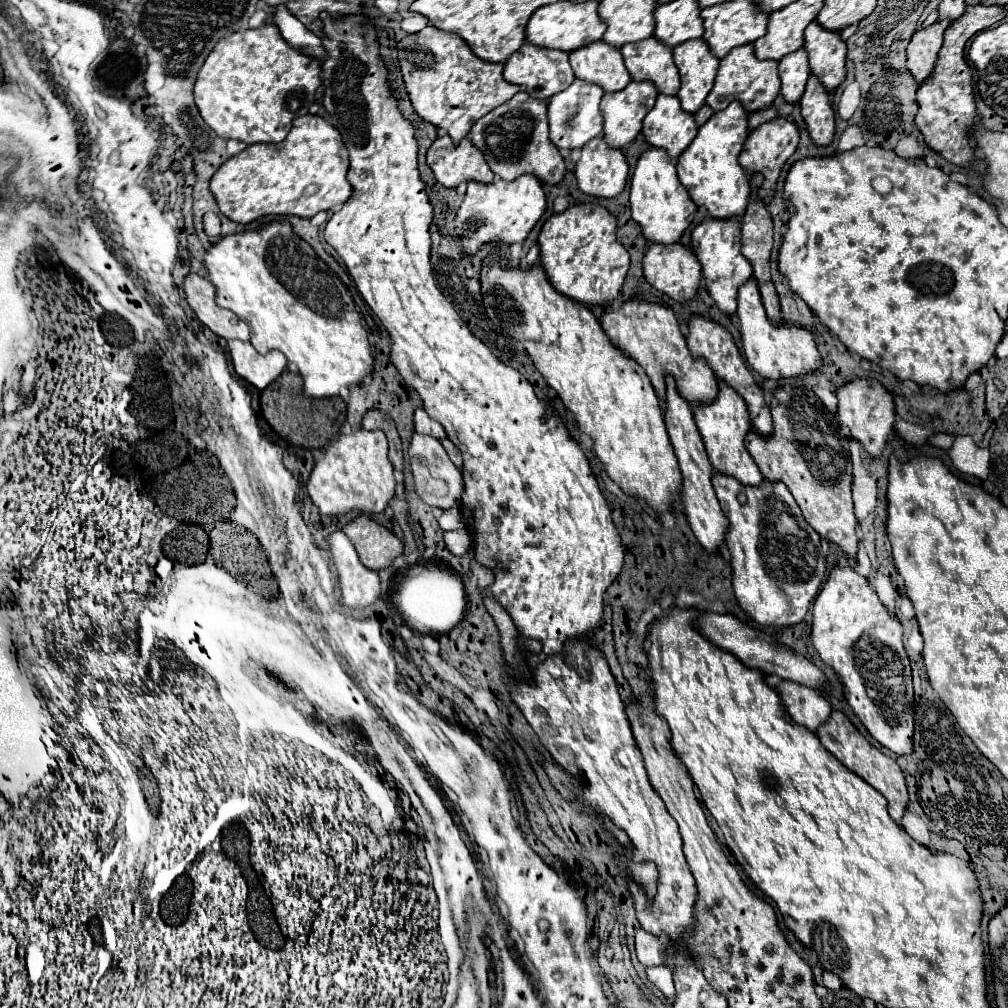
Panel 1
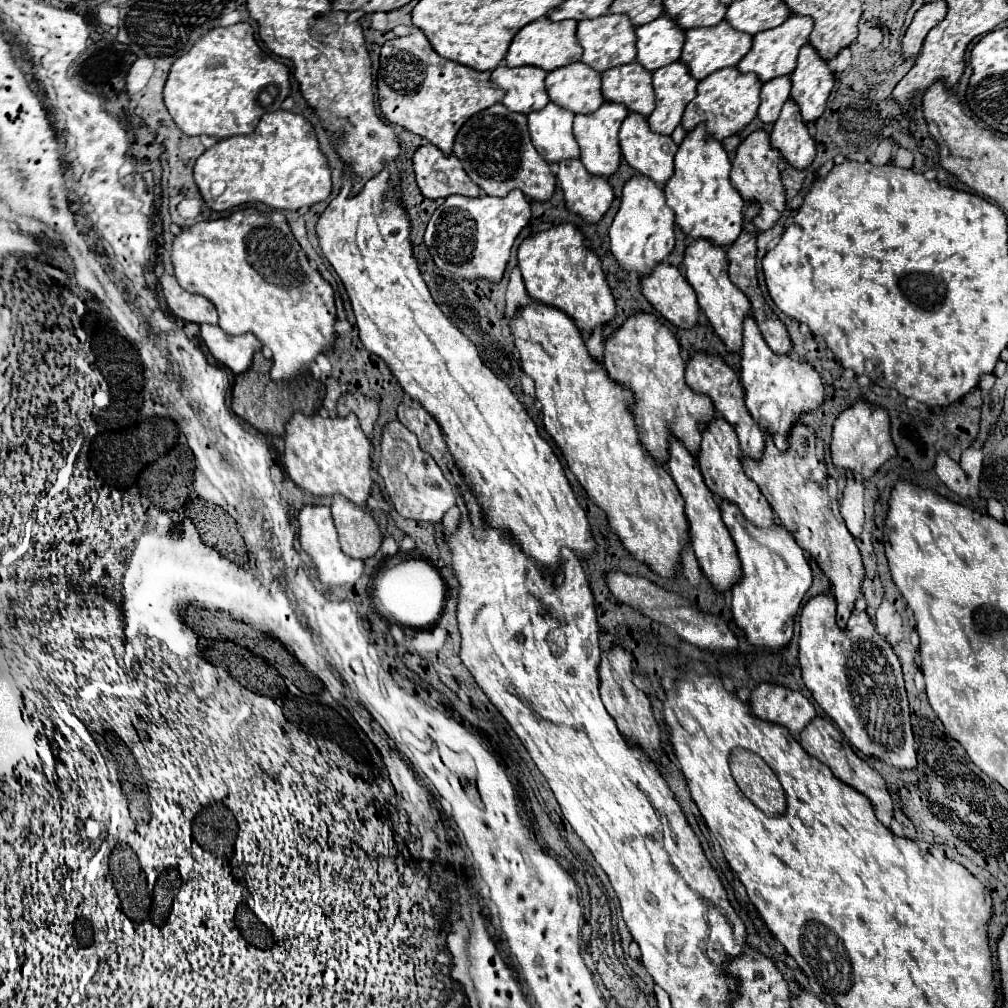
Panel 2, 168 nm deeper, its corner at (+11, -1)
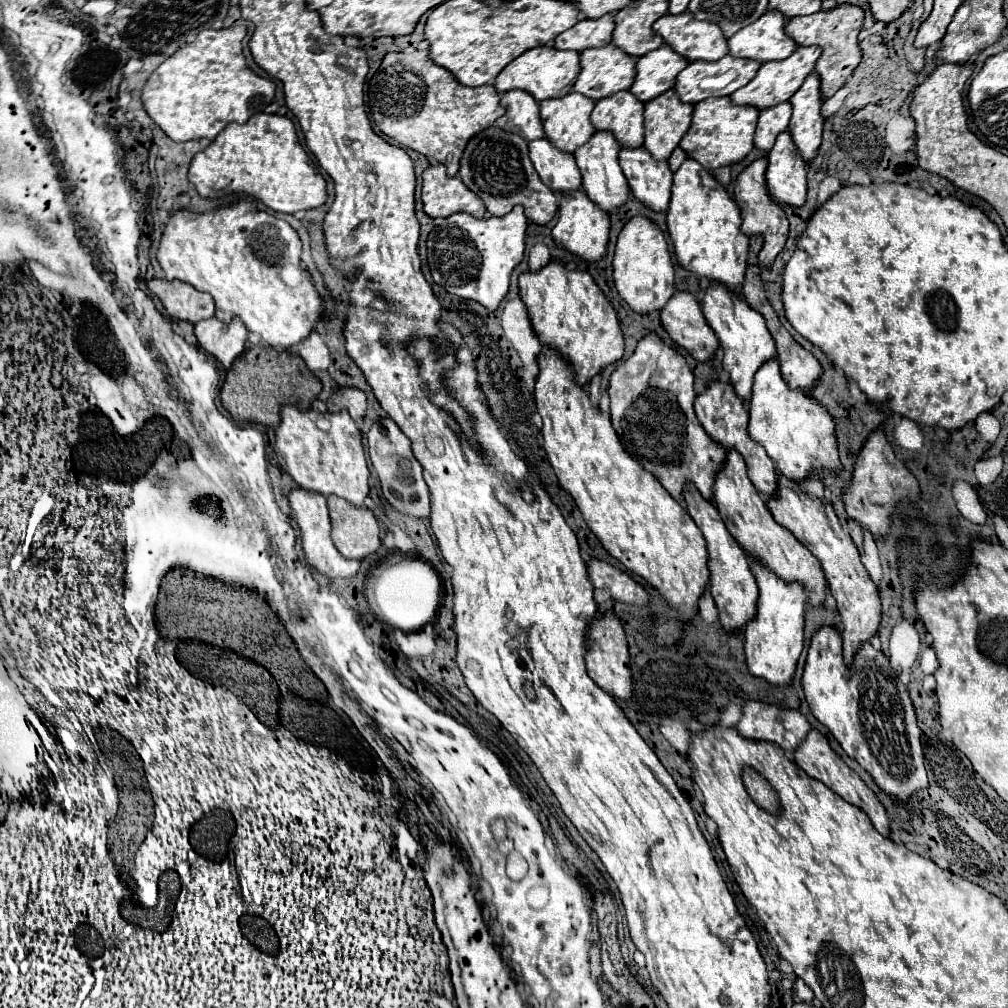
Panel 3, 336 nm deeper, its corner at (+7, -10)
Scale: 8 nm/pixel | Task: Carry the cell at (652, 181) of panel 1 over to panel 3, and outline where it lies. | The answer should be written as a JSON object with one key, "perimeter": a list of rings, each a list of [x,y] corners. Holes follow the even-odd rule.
{"perimeter":[[[633,217],[621,231],[613,259],[613,279],[621,299],[639,315],[661,311],[675,295],[673,261],[661,229],[647,217]]]}

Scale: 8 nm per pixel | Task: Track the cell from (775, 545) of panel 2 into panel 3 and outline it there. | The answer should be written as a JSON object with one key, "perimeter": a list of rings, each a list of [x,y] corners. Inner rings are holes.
{"perimeter":[[[751,559],[751,569],[759,585],[757,615],[745,627],[747,669],[755,677],[763,677],[771,685],[789,685],[803,651],[803,609],[805,591],[799,583],[785,583],[763,565]]]}

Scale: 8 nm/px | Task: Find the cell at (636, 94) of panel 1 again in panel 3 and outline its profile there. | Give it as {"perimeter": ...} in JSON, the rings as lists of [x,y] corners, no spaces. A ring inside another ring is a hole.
{"perimeter":[[[595,133],[583,147],[579,147],[573,155],[577,167],[583,177],[583,189],[591,197],[591,201],[601,207],[605,213],[613,213],[619,209],[629,197],[629,183],[619,167],[619,145],[611,133]]]}

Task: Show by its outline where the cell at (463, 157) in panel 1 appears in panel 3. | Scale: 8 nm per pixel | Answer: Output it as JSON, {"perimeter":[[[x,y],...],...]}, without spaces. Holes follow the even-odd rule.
{"perimeter":[[[431,165],[423,173],[423,211],[437,219],[453,213],[469,213],[477,219],[485,217],[483,201],[469,191],[459,177],[449,177],[445,165]]]}

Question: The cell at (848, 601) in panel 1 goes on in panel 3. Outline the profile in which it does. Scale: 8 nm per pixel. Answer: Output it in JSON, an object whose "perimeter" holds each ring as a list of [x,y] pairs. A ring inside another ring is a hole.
{"perimeter":[[[823,627],[813,635],[803,673],[809,709],[831,731],[843,751],[873,777],[883,793],[897,803],[907,803],[915,791],[927,787],[921,731],[907,689],[889,665],[889,659],[873,649],[871,643],[861,647],[851,667],[843,663],[841,651],[841,635],[833,627]]]}

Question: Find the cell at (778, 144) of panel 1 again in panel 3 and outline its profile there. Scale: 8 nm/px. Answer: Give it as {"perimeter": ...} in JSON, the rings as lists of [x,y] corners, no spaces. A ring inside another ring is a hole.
{"perimeter":[[[761,157],[757,161],[753,161],[747,169],[743,169],[743,173],[739,173],[737,177],[737,185],[735,185],[735,201],[739,205],[743,223],[741,223],[741,231],[747,237],[753,235],[763,235],[765,243],[763,249],[759,253],[759,265],[769,269],[775,261],[775,257],[779,255],[779,251],[783,249],[785,241],[787,241],[787,233],[789,233],[789,221],[785,217],[783,207],[779,207],[777,203],[771,201],[771,197],[767,195],[767,187],[765,187],[765,169],[767,169],[767,159]]]}

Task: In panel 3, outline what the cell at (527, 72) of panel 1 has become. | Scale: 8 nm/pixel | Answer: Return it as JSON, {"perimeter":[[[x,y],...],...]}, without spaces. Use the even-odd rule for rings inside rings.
{"perimeter":[[[509,91],[501,97],[501,105],[505,107],[505,115],[497,119],[497,127],[505,131],[519,133],[525,141],[541,139],[543,125],[539,119],[539,105],[525,91]]]}

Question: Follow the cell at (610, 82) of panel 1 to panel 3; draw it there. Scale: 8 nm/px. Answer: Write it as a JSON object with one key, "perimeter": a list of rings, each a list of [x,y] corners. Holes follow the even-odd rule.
{"perimeter":[[[567,93],[563,99],[541,101],[541,121],[545,139],[553,147],[573,153],[595,133],[589,117],[595,103],[581,93]]]}

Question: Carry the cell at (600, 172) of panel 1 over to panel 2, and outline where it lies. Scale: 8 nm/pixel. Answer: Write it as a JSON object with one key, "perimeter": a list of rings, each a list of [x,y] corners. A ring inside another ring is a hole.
{"perimeter":[[[581,158],[561,160],[557,178],[565,192],[565,202],[571,212],[581,214],[587,222],[597,222],[611,206],[613,188],[607,178],[593,176],[581,164]]]}

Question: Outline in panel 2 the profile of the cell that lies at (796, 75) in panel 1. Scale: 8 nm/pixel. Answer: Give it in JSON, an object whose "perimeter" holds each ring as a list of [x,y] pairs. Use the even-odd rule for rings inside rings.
{"perimeter":[[[777,76],[777,80],[769,80],[769,84],[763,84],[761,106],[757,116],[763,122],[775,122],[789,94],[791,94],[791,76]]]}

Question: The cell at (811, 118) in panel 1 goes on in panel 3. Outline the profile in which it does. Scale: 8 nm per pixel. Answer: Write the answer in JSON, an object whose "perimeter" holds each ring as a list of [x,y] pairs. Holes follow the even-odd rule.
{"perimeter":[[[783,131],[777,137],[767,159],[769,165],[765,171],[765,179],[767,179],[767,193],[771,195],[771,199],[777,201],[777,205],[781,207],[801,207],[807,197],[807,163],[801,159],[795,143],[791,141],[789,131]]]}

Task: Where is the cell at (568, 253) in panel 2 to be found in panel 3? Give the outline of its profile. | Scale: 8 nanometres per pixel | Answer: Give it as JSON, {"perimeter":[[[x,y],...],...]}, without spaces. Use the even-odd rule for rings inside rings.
{"perimeter":[[[551,261],[541,271],[527,271],[519,277],[519,295],[527,307],[537,339],[543,347],[547,345],[565,361],[571,361],[569,365],[573,367],[579,385],[589,385],[607,365],[623,357],[623,335],[617,315],[589,273],[567,271],[561,263]]]}

